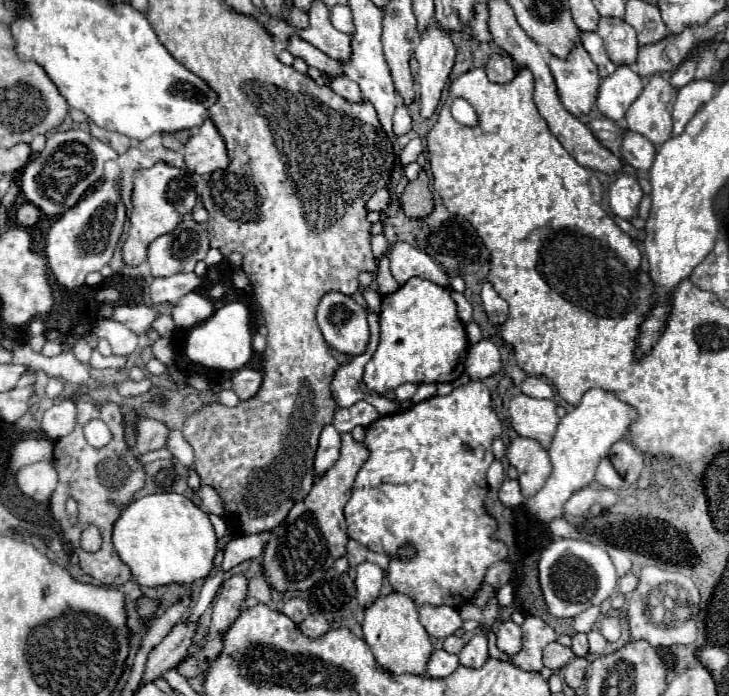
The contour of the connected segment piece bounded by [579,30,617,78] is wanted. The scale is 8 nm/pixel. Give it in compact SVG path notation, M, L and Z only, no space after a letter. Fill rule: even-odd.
M581 30L581 32L579 32L579 38L581 38L583 48L589 52L591 60L597 64L597 68L599 68L599 76L601 76L601 78L607 78L609 74L613 74L617 66L609 60L607 50L605 50L605 44L603 44L603 40L599 38L599 34L597 34L597 32L587 34L587 32Z

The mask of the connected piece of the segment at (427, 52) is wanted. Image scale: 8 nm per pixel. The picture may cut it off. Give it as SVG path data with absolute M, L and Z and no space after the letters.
M435 22L421 32L421 38L415 46L415 58L419 62L417 84L421 100L421 116L431 118L435 112L443 86L449 78L451 66L455 62L455 46L449 32L439 28Z

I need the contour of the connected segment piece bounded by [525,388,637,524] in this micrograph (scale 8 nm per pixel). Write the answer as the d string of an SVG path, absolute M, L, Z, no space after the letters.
M587 390L581 404L575 406L569 414L557 424L557 432L549 446L549 456L553 472L547 478L545 486L531 498L525 500L525 508L535 514L543 524L549 524L555 518L563 516L563 504L577 490L589 486L595 480L595 470L603 458L609 456L611 446L623 438L629 424L637 418L637 412L625 402L617 400L615 394L605 390Z

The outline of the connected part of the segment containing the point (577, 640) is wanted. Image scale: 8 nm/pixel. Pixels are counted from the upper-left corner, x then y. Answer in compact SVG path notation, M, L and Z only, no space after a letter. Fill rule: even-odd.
M575 634L573 636L573 644L571 644L571 650L575 652L575 656L581 656L581 658L587 658L587 636L585 634Z

